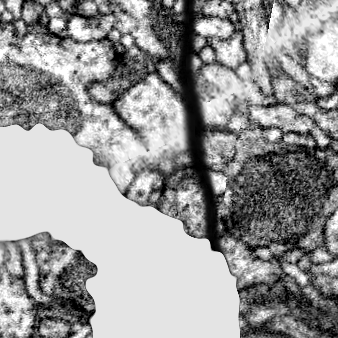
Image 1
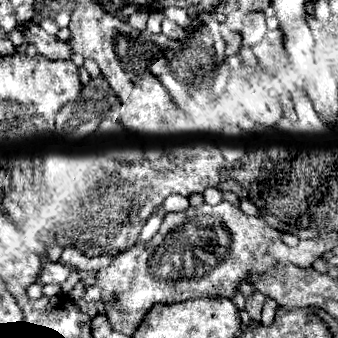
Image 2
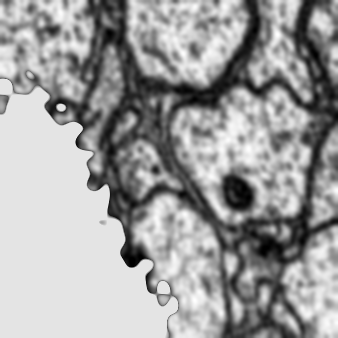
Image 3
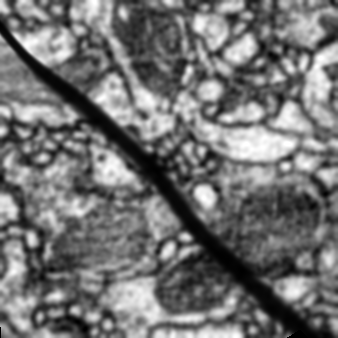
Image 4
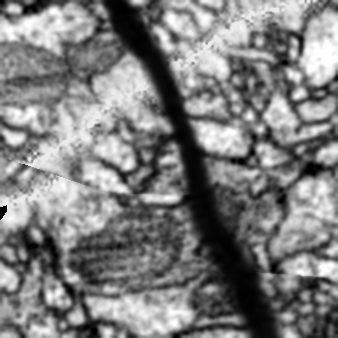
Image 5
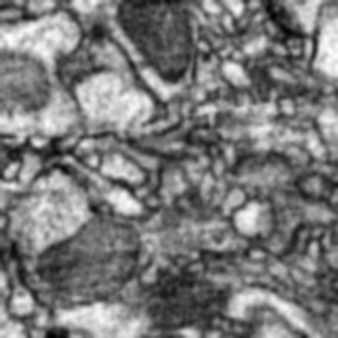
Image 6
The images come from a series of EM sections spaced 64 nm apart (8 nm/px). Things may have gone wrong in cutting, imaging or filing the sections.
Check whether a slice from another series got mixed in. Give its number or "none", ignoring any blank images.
3

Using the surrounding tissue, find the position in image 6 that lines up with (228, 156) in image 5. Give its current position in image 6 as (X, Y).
(283, 152)

